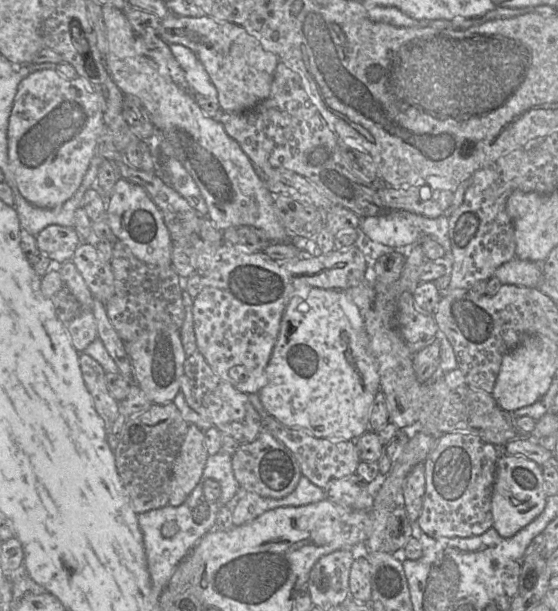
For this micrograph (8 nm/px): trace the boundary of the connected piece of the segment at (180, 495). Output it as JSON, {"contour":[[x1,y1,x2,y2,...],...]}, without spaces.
{"contour":[[189,424,173,464,168,505,179,506,187,499,200,480,207,458,204,432,195,424]]}

